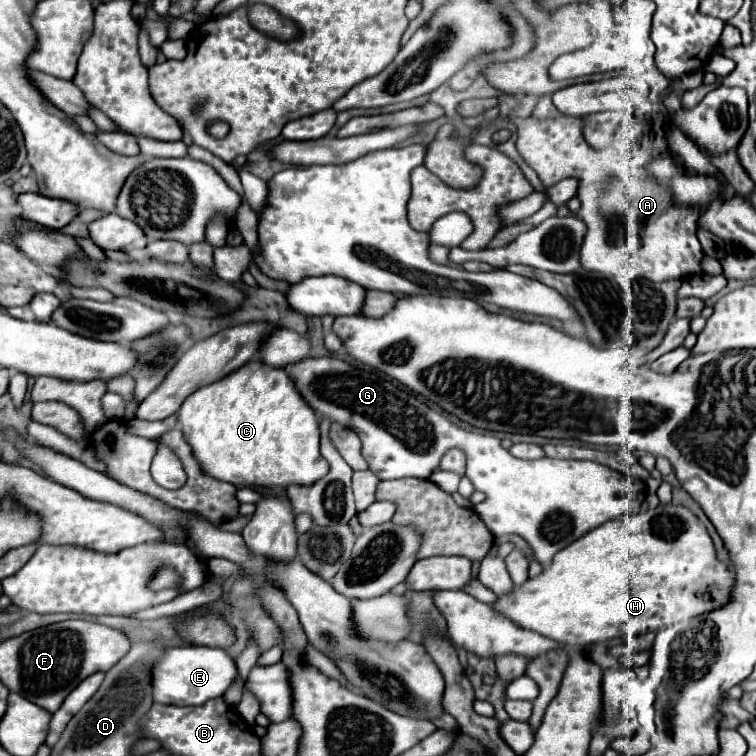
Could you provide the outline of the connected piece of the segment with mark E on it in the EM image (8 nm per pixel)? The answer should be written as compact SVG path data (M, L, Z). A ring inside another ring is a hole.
M206 646L168 648L152 674L154 702L174 706L200 706L212 698L224 696L224 692L234 684L236 678L236 662L224 650Z

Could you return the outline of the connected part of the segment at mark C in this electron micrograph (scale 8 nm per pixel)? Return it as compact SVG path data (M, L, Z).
M258 360L190 394L178 410L178 428L198 456L202 470L234 486L308 486L328 472L326 460L320 456L314 410L298 394L286 370L270 368Z

